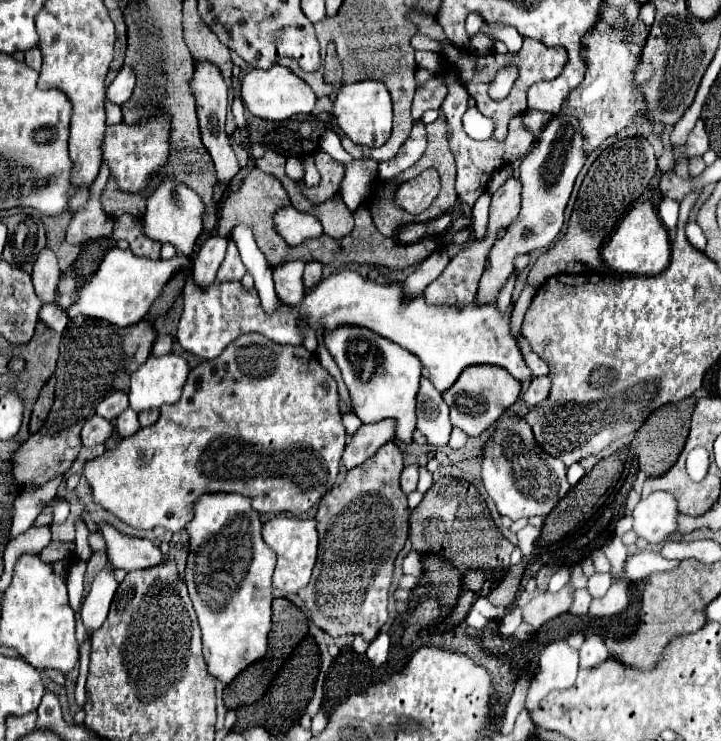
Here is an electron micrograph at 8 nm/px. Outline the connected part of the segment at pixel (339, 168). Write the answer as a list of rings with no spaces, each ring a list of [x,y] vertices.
[[[317,151],[315,159],[317,159],[317,169],[321,173],[319,185],[307,187],[303,181],[297,181],[297,185],[301,185],[301,193],[305,193],[305,197],[309,197],[313,205],[319,205],[321,201],[327,201],[329,197],[335,197],[337,191],[341,191],[341,181],[345,177],[345,165],[327,157],[325,151]]]

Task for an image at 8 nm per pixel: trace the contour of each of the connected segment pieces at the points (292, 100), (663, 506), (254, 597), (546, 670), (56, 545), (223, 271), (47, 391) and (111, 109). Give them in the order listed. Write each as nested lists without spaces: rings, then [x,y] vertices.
[[[273,65],[271,69],[251,69],[243,77],[241,97],[253,117],[271,121],[283,121],[295,113],[311,113],[317,101],[317,95],[313,93],[311,85],[307,81],[301,81],[289,67],[281,65]]]
[[[655,491],[641,499],[633,511],[633,531],[649,543],[671,539],[677,527],[677,503],[671,493]]]
[[[205,493],[205,497],[199,497],[193,503],[193,519],[185,529],[189,533],[189,555],[183,581],[189,589],[203,631],[203,657],[209,673],[227,685],[239,671],[261,659],[267,651],[273,601],[271,575],[277,555],[273,555],[261,537],[263,523],[259,513],[249,505],[249,497],[241,497],[239,493]]]
[[[565,641],[547,645],[539,659],[539,673],[535,675],[525,707],[535,707],[551,689],[567,689],[575,683],[579,671],[579,653]]]
[[[51,541],[48,547],[41,551],[41,560],[53,563],[55,561],[70,557],[75,551],[74,542]]]
[[[229,241],[227,255],[225,255],[225,259],[217,271],[217,281],[241,281],[243,275],[245,275],[245,265],[241,263],[239,249],[233,241]]]
[[[55,375],[45,383],[45,387],[41,389],[39,399],[37,399],[35,407],[33,407],[33,415],[31,415],[31,423],[29,423],[31,433],[37,433],[43,427],[43,423],[47,419],[47,413],[49,413],[49,409],[53,405],[53,397],[55,397],[53,393],[55,393]]]
[[[105,101],[105,111],[106,111],[106,125],[115,125],[122,122],[122,112],[121,107],[111,103],[110,101]]]

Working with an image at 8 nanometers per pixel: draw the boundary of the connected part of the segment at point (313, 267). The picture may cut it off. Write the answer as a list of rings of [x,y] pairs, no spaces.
[[[311,261],[311,263],[307,263],[307,265],[305,265],[303,283],[305,283],[305,287],[307,287],[307,289],[315,287],[315,285],[321,281],[321,269],[323,269],[323,265],[321,265],[321,263],[317,263],[317,261]]]

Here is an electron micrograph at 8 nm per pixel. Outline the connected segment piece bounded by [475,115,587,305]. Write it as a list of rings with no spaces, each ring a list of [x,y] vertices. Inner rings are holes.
[[[565,115],[553,117],[553,121],[539,137],[537,145],[521,161],[521,167],[519,167],[519,173],[521,173],[519,179],[523,183],[521,211],[507,227],[505,235],[497,239],[497,243],[493,245],[487,257],[487,267],[481,275],[479,289],[475,295],[477,305],[487,305],[497,301],[507,279],[515,273],[515,257],[531,253],[555,241],[555,237],[563,227],[563,215],[565,215],[569,195],[573,191],[573,183],[581,167],[585,165],[585,159],[587,159],[587,153],[583,149],[583,133],[581,133],[579,121],[575,117],[565,117]]]

